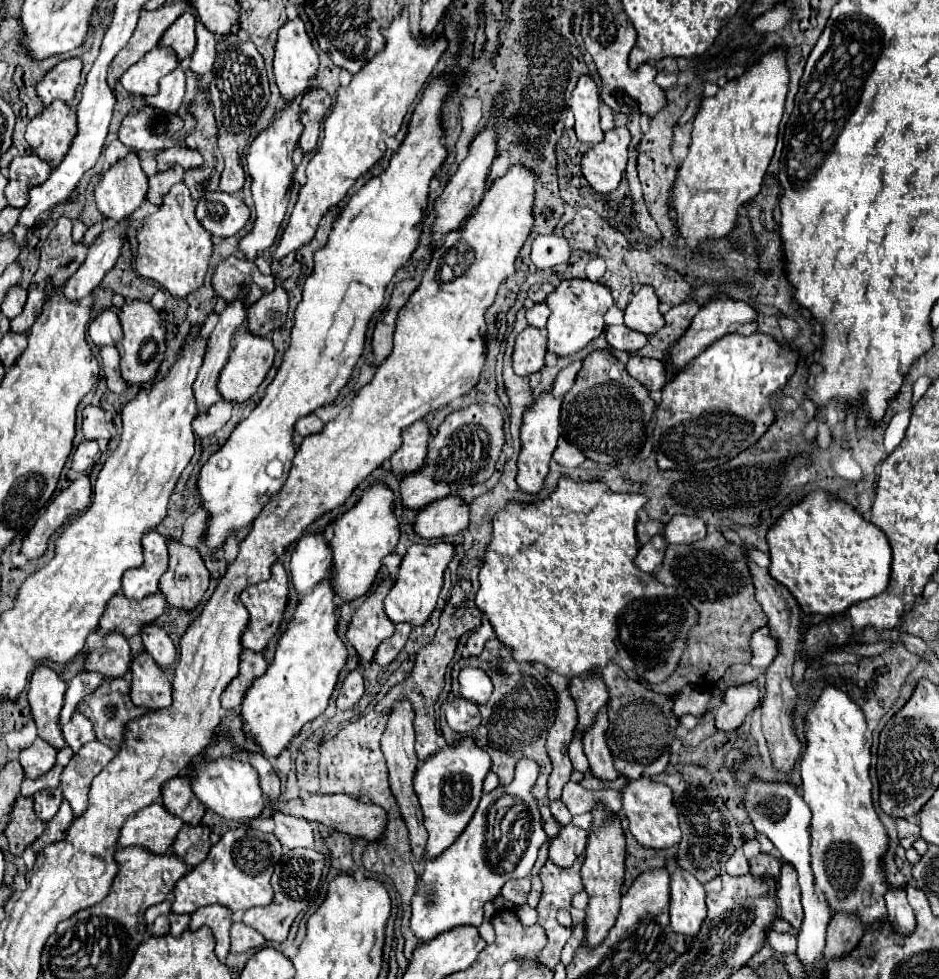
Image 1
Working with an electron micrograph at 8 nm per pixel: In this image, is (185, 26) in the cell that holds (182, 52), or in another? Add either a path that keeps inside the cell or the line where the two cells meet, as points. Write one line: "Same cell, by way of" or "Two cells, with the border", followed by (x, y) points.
Same cell, by way of (178, 44)

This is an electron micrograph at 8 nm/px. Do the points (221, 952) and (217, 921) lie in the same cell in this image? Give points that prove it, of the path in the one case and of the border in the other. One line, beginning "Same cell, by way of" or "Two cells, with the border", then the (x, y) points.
Same cell, by way of (218, 931)

